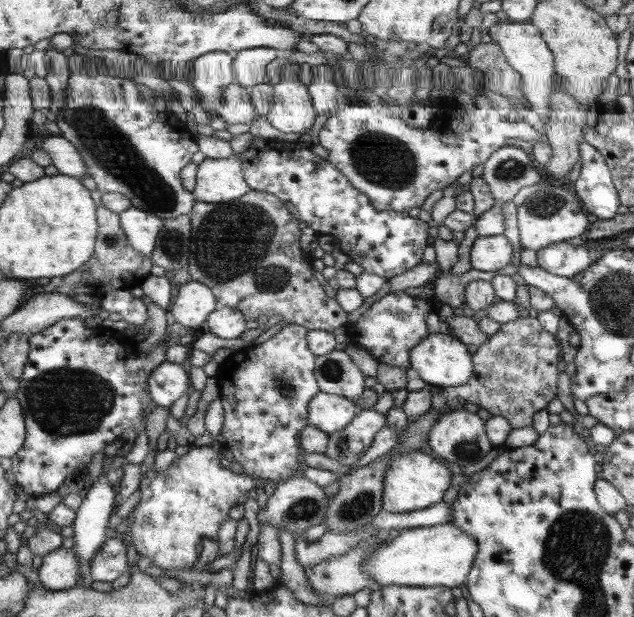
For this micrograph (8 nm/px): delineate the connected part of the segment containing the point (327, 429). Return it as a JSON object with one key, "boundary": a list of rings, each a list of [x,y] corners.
{"boundary":[[[321,390],[315,394],[307,409],[309,425],[321,433],[333,434],[343,430],[355,416],[353,401],[333,394],[325,394]]]}

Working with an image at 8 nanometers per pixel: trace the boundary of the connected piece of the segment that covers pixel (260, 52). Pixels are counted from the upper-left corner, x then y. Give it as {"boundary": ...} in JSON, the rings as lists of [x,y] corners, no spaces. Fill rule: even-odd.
{"boundary":[[[271,47],[238,51],[231,63],[233,82],[248,90],[259,83],[266,83],[266,66],[277,55],[278,52]]]}

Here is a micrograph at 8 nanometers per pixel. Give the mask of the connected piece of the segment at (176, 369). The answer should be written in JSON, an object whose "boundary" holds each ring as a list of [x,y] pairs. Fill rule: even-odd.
{"boundary":[[[164,361],[159,364],[150,377],[147,378],[147,393],[149,399],[153,401],[155,407],[171,409],[171,404],[179,398],[185,396],[189,388],[189,380],[185,370],[181,365],[171,364]]]}

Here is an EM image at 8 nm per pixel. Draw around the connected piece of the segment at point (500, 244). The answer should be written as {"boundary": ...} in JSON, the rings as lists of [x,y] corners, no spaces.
{"boundary":[[[505,235],[476,237],[469,251],[471,269],[495,272],[509,264],[513,246]]]}

